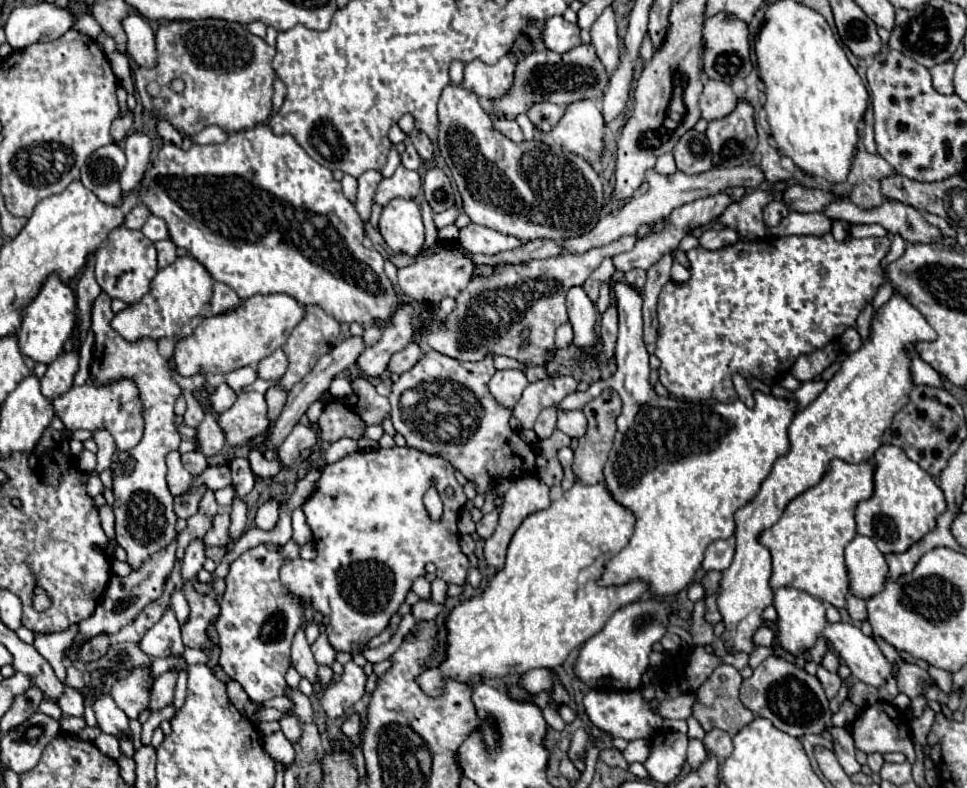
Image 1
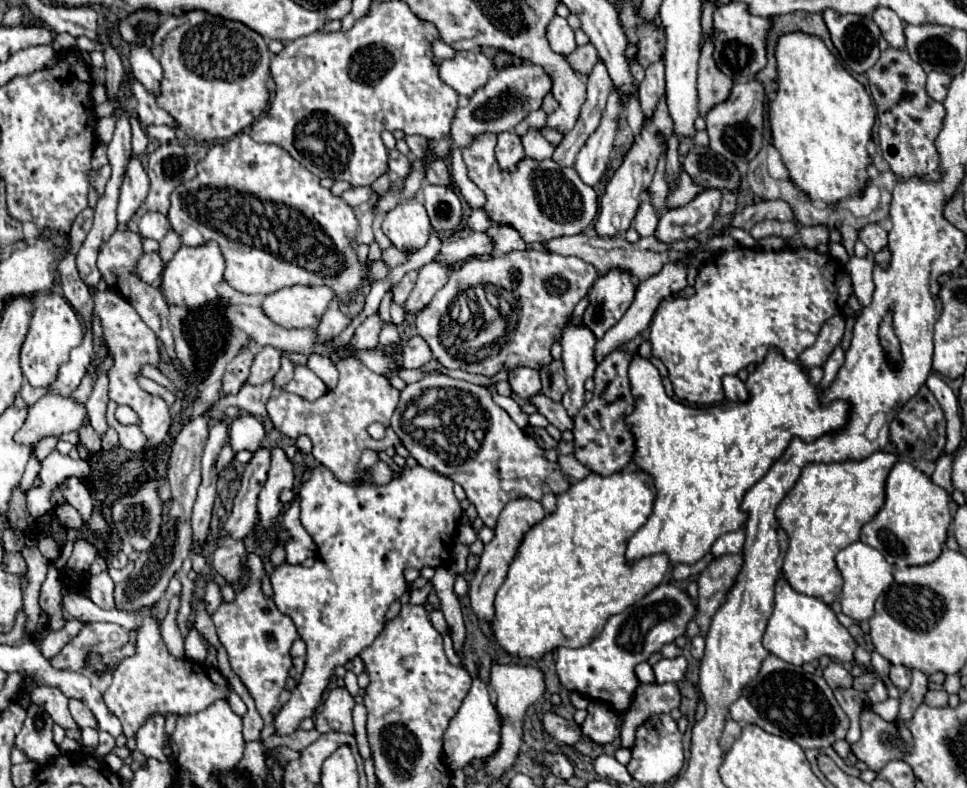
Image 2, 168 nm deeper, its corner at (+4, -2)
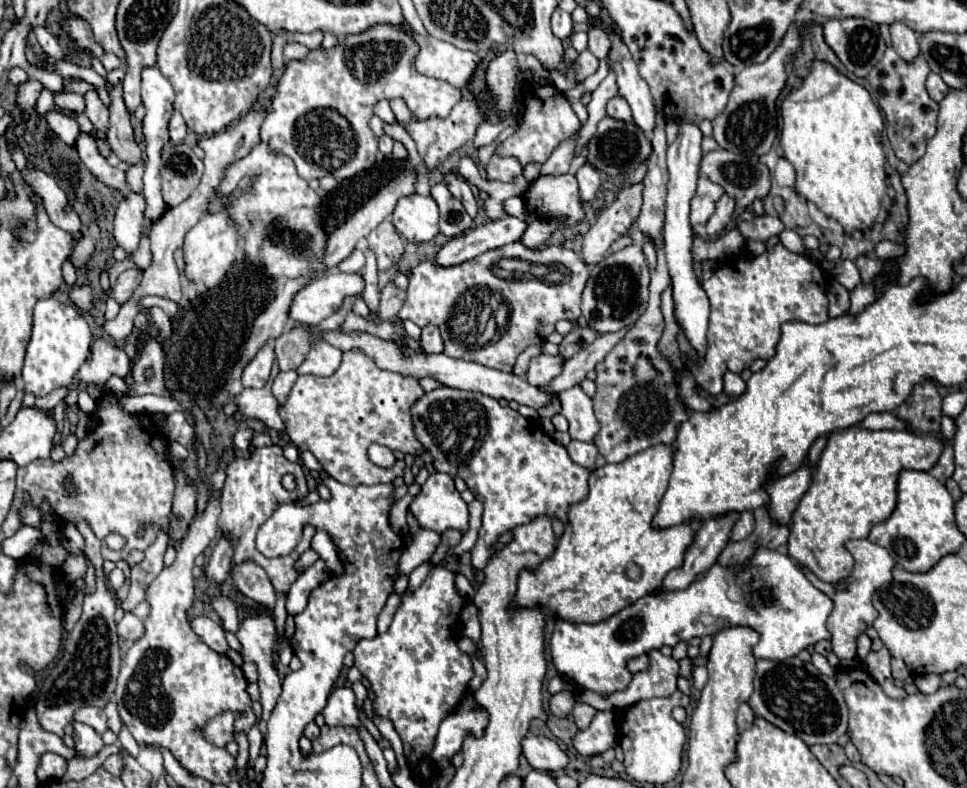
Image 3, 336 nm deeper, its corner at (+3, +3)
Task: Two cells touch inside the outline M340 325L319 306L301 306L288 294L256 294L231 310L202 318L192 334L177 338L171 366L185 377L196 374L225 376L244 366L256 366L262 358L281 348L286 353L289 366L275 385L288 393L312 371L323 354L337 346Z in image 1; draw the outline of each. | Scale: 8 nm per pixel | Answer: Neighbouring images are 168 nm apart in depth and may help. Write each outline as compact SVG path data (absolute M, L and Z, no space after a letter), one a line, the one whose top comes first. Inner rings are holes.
M256 294L231 310L202 318L192 334L177 338L171 366L185 377L196 374L225 376L244 366L256 366L262 358L284 345L304 314L305 307L288 294Z
M309 305L305 307L304 318L301 322L292 329L291 334L281 347L282 351L286 353L289 366L285 374L276 381L275 385L283 387L284 392L290 392L293 386L301 382L304 377L312 371L312 368L316 366L320 357L323 354L327 354L332 350L332 347L337 346L339 343L340 325L331 315L326 314L322 308L315 305Z

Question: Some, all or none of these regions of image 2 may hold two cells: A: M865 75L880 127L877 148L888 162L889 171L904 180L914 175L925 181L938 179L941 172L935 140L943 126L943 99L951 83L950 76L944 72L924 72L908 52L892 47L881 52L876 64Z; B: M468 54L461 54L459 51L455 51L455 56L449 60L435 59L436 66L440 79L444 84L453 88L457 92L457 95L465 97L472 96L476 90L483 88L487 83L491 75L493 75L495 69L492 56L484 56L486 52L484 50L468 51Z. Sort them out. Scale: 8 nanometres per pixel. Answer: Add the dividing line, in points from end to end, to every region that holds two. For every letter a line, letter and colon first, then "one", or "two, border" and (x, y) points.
A: two, border (927, 73), (925, 90), (931, 97), (942, 103)
B: one

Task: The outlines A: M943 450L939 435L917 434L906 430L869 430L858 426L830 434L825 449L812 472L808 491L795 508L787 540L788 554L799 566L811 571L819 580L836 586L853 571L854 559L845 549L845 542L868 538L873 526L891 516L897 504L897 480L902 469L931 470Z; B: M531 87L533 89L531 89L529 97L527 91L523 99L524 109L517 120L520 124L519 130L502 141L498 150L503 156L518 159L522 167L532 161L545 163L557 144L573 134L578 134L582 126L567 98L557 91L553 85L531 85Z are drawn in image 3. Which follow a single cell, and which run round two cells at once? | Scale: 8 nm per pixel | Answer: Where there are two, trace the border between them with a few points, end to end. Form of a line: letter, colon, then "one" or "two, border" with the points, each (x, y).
A: one
B: one

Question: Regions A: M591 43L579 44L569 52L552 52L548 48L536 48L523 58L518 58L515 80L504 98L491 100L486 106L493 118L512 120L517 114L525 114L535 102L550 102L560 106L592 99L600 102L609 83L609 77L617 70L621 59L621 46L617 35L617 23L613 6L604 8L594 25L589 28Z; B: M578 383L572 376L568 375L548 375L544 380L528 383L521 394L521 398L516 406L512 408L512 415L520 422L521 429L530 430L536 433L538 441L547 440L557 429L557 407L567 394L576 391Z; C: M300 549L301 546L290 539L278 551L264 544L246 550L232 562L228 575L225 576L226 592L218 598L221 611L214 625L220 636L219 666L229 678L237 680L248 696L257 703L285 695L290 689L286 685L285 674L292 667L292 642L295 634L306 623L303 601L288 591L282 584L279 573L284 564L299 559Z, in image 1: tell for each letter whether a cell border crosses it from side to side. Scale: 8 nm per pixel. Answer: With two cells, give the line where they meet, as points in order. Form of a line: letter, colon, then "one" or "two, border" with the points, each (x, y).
A: two, border (591, 43), (596, 56), (610, 75)
B: two, border (554, 406), (546, 407), (537, 416), (533, 423), (533, 428)
C: one

